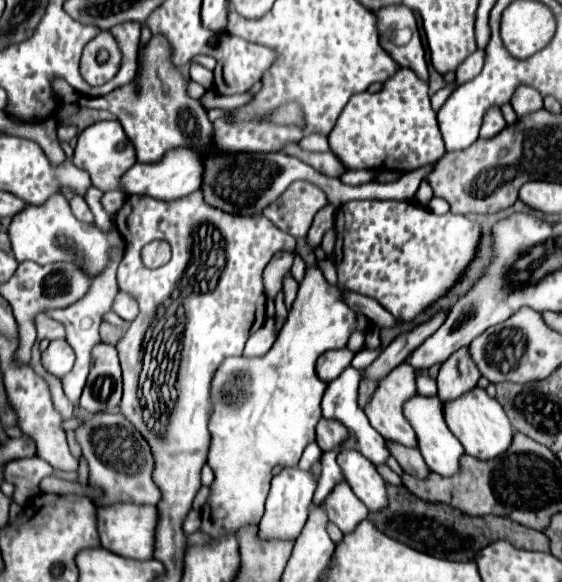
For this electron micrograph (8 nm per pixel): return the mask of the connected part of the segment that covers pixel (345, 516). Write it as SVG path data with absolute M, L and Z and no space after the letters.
M347 482L337 484L331 496L327 496L325 504L329 510L329 520L337 524L339 530L345 534L353 532L357 524L369 516L369 510L365 508L365 504L361 504L361 500L357 500Z

